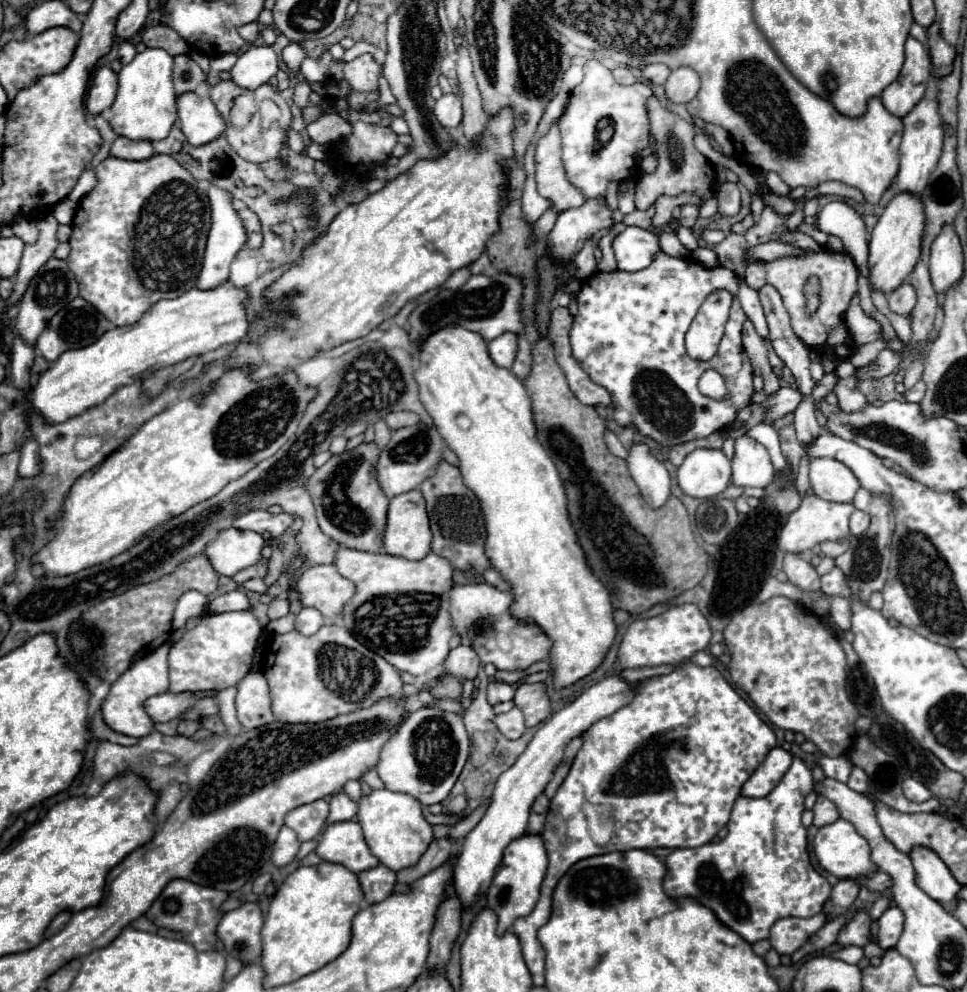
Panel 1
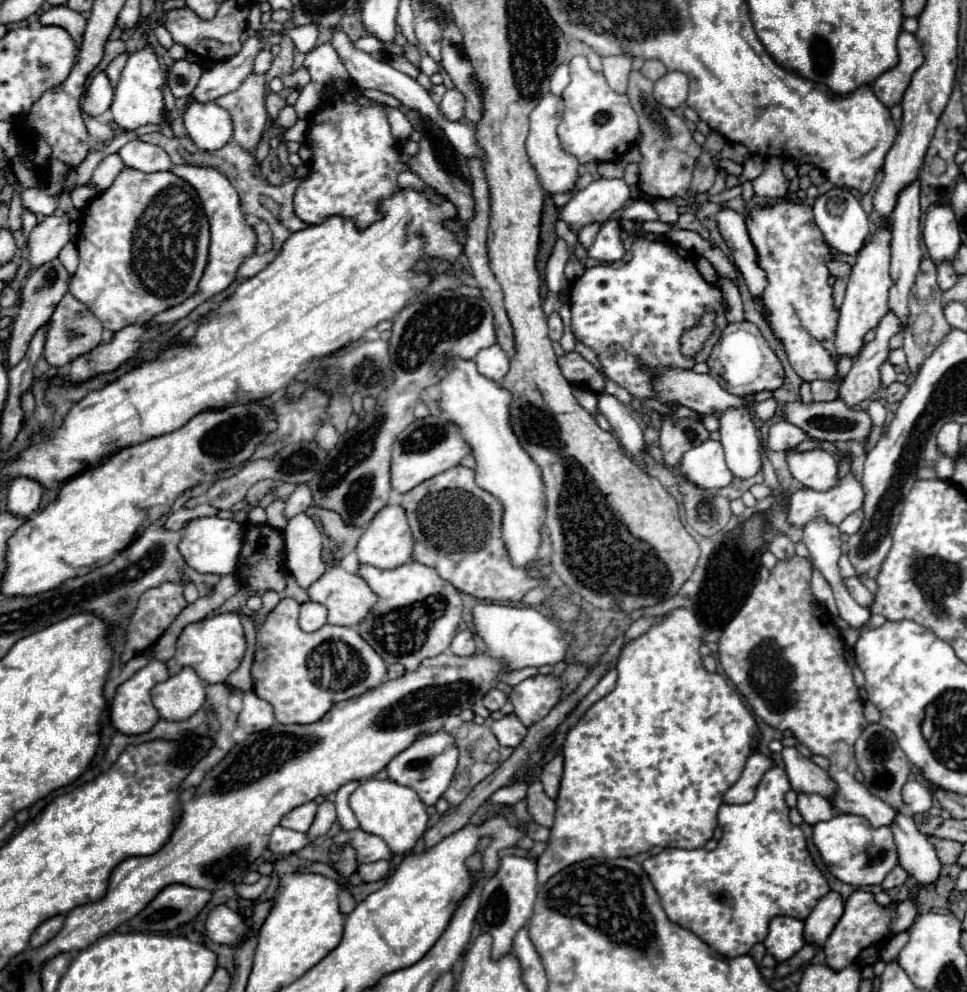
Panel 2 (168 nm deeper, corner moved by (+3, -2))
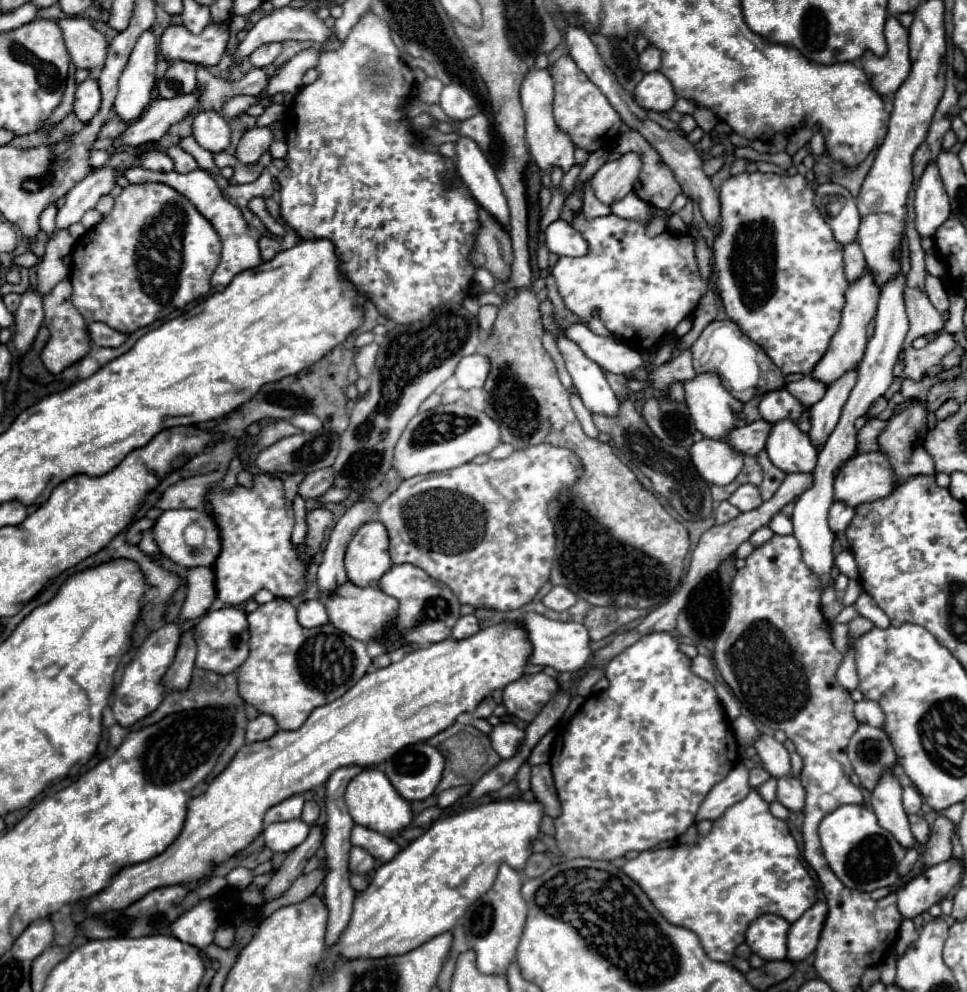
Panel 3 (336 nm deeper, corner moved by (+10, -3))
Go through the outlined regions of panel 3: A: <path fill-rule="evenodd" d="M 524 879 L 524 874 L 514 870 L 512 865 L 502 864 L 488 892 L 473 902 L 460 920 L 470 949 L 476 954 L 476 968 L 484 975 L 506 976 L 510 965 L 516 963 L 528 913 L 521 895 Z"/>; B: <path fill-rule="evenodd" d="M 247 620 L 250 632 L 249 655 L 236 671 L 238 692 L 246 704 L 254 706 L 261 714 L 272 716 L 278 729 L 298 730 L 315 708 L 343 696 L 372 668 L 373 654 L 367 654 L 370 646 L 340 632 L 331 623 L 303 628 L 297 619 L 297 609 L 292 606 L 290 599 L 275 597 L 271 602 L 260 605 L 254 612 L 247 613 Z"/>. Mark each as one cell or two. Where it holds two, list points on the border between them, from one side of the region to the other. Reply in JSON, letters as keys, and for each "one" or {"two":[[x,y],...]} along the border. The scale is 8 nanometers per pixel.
{"A":"one","B":"one"}

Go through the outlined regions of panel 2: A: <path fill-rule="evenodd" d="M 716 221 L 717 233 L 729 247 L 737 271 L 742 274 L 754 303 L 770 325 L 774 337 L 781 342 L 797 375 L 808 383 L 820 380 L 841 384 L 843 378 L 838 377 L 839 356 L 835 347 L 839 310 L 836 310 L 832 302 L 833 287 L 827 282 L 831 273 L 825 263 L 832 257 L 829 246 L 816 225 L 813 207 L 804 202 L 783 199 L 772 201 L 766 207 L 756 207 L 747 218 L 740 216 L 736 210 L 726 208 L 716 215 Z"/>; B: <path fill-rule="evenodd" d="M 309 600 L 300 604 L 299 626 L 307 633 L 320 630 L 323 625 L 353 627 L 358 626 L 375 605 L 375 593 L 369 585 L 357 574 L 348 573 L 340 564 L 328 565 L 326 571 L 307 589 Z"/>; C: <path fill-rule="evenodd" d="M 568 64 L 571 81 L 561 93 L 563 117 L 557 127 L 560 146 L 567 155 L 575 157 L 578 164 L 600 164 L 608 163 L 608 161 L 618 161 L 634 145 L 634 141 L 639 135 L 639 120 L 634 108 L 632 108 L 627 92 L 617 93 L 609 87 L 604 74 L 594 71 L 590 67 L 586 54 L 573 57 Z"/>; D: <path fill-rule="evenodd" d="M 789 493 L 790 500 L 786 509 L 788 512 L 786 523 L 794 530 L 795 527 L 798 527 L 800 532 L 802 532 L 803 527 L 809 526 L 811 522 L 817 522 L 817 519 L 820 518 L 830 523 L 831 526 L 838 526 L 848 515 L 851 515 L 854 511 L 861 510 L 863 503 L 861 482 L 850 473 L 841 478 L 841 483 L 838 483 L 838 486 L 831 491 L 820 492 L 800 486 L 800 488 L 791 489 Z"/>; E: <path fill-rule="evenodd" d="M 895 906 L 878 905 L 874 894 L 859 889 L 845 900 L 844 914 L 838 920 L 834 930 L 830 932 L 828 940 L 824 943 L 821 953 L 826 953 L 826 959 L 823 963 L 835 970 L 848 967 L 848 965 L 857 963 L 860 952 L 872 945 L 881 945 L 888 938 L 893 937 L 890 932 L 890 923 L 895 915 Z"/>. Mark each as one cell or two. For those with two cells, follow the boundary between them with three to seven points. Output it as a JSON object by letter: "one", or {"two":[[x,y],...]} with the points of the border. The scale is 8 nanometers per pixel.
{"A":{"two":[[745,218],[757,262],[767,280],[761,295],[768,313],[765,318]]},"B":{"two":[[309,601],[317,602],[325,608],[327,623]]},"C":"one","D":"one","E":"one"}

